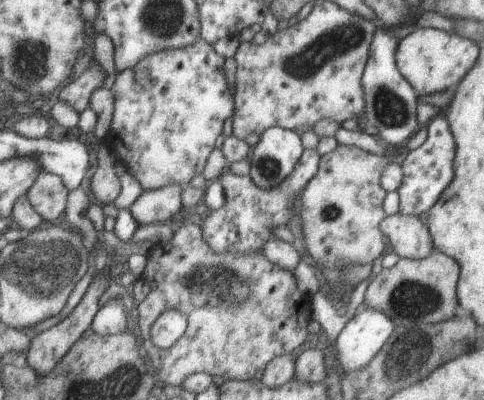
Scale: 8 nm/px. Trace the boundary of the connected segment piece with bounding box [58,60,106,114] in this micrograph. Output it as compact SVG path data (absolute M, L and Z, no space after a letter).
M92 60L92 64L78 78L62 88L58 101L68 103L78 114L82 114L89 107L92 92L104 86L104 80L106 71L98 61Z

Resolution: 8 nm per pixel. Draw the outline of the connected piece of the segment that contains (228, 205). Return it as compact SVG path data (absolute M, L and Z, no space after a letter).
M305 150L300 156L297 166L294 166L290 176L284 178L278 186L272 188L260 188L250 178L250 175L239 175L233 172L224 172L221 185L224 188L225 204L212 210L208 216L202 219L202 240L206 246L212 248L216 254L232 252L234 256L250 256L256 252L264 252L266 242L274 234L272 230L283 224L287 227L294 217L294 202L299 192L305 190L305 186L316 176L320 164L318 150Z

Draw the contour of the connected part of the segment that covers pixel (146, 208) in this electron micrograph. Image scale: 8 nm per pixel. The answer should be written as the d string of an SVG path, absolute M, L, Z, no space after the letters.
M182 186L168 194L166 188L147 190L132 202L129 211L139 225L173 223L181 211L182 202Z

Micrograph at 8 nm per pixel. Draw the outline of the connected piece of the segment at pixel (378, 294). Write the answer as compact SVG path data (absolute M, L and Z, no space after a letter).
M435 251L426 259L399 258L394 266L382 269L368 284L363 302L368 308L384 312L386 316L398 316L392 318L392 322L404 326L450 320L456 316L459 274L460 266L450 256Z

